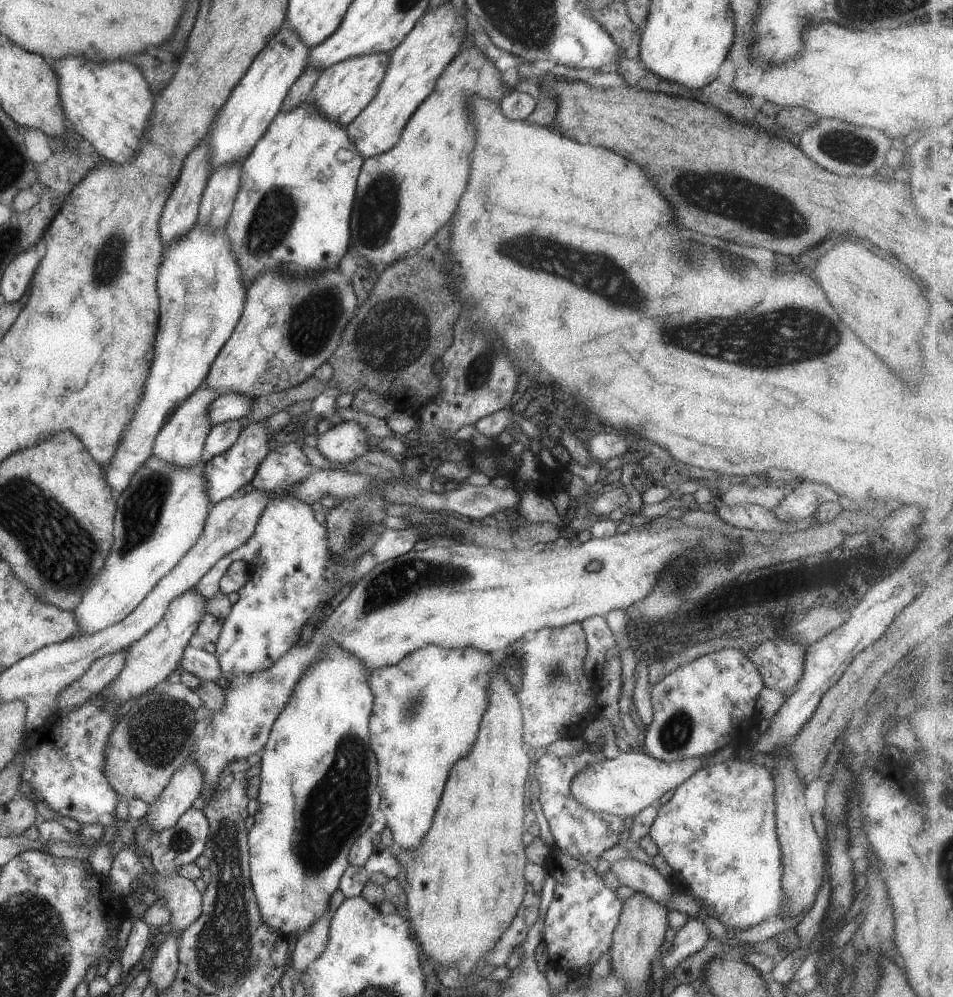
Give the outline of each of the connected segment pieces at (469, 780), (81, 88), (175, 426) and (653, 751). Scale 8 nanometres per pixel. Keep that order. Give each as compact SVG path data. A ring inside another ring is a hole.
M498 668L490 678L488 708L482 716L478 738L470 752L452 766L450 782L446 784L431 828L423 837L423 844L412 853L404 851L395 843L390 849L407 866L408 878L404 888L408 897L409 916L417 938L434 968L440 964L454 963L458 965L460 976L466 975L502 937L526 895L524 872L529 861L524 854L522 841L525 834L524 790L532 762L523 744L523 725L517 694L506 680L504 670Z
M67 56L51 63L58 78L60 105L67 124L98 154L118 164L128 162L140 144L152 112L152 94L140 70L130 62L92 62Z
M204 384L196 388L191 398L182 404L182 407L157 435L153 456L158 458L158 461L166 462L176 469L190 469L196 466L200 460L203 460L205 458L205 440L212 428L210 418L208 418L208 408L216 398L218 398L218 392L214 392L212 388L208 388Z
M722 649L678 666L652 687L654 720L645 736L646 755L671 764L722 750L734 739L747 739L756 728L756 699L764 681L740 649Z

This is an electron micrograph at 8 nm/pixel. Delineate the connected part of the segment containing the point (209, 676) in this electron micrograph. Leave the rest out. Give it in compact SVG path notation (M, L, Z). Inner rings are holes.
M188 645L183 651L179 663L184 671L201 680L210 680L215 683L221 675L217 657L214 653L208 653L205 649L197 650Z

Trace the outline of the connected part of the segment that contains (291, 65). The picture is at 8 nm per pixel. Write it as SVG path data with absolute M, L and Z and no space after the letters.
M283 26L256 55L246 74L232 89L225 105L219 110L206 136L210 146L210 172L218 170L220 166L244 160L252 152L256 142L268 130L270 122L281 111L286 94L306 68L310 50L312 48L308 48L296 36L296 32L292 32L292 28Z

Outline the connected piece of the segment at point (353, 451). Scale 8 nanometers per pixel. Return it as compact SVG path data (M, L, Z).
M342 421L318 436L317 448L330 462L344 464L365 453L368 435L356 421Z

